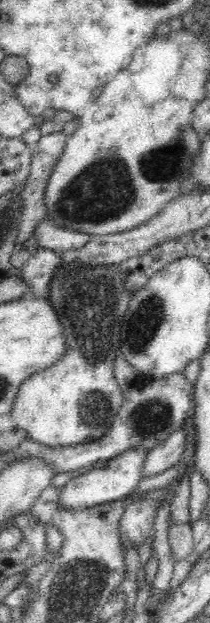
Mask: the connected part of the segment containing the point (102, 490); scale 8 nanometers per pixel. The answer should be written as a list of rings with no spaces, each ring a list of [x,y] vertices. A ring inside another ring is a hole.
[[[130,447],[122,453],[116,453],[116,457],[109,459],[103,467],[92,468],[78,477],[71,478],[62,486],[59,505],[65,509],[82,509],[82,507],[94,507],[130,495],[144,477],[143,467],[147,453],[148,449],[145,447]]]

